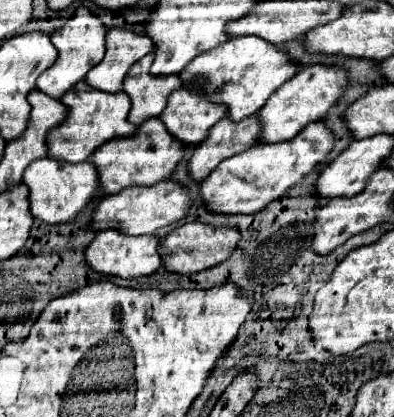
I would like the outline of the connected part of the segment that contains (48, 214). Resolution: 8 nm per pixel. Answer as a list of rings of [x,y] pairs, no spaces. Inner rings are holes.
[[[52,157],[34,161],[22,179],[30,189],[30,211],[36,219],[44,223],[68,223],[78,217],[80,211],[88,207],[88,203],[100,191],[100,175],[92,161],[84,163],[66,163]]]

